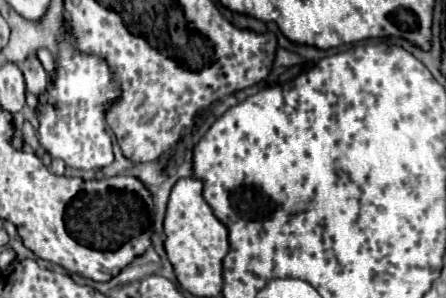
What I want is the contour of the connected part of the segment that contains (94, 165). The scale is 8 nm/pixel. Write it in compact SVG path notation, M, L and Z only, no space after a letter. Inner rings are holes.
M72 55L72 57L56 57L56 83L48 85L48 89L40 95L38 103L38 119L40 119L40 143L52 155L62 159L68 167L74 169L102 169L114 161L112 139L108 133L108 125L104 121L104 111L110 103L118 101L118 85L108 69L106 61L92 55Z

